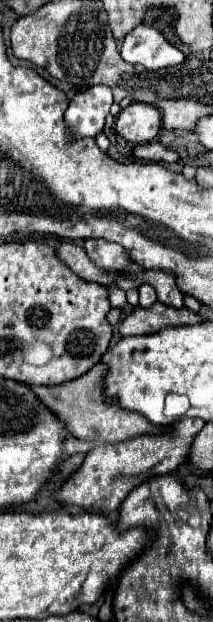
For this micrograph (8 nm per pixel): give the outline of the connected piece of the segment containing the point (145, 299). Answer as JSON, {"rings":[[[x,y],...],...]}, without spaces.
{"rings":[[[141,285],[141,287],[139,287],[139,305],[141,305],[141,307],[149,307],[149,305],[153,305],[155,301],[157,301],[155,289],[153,289],[151,285]]]}

